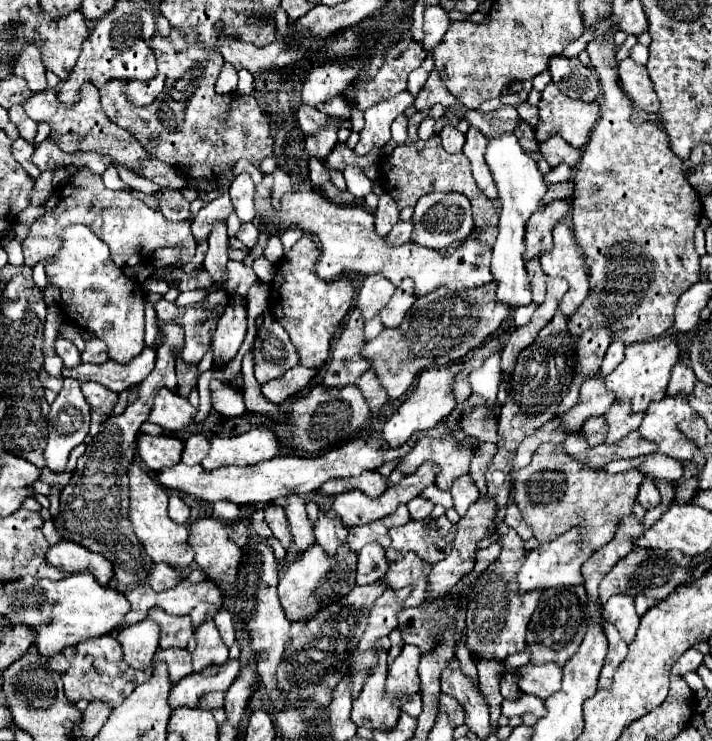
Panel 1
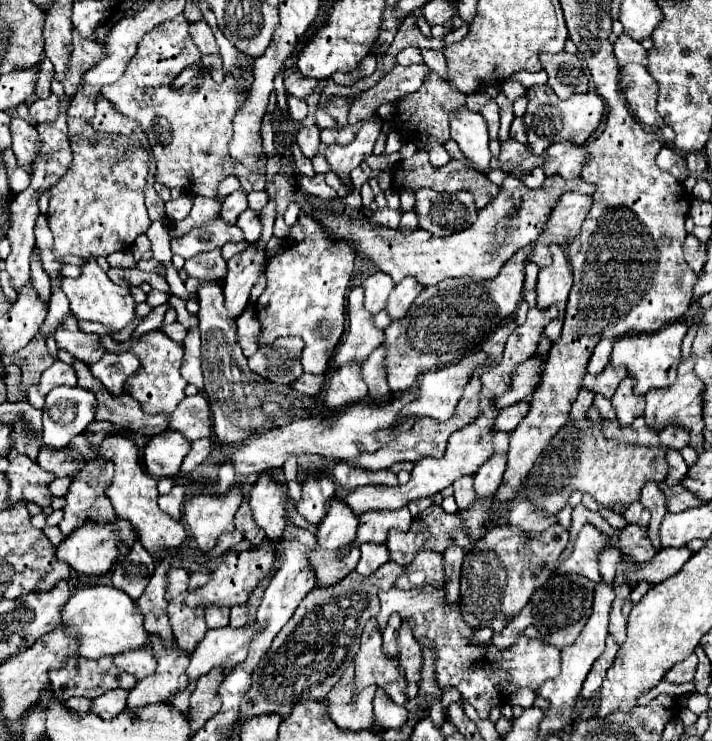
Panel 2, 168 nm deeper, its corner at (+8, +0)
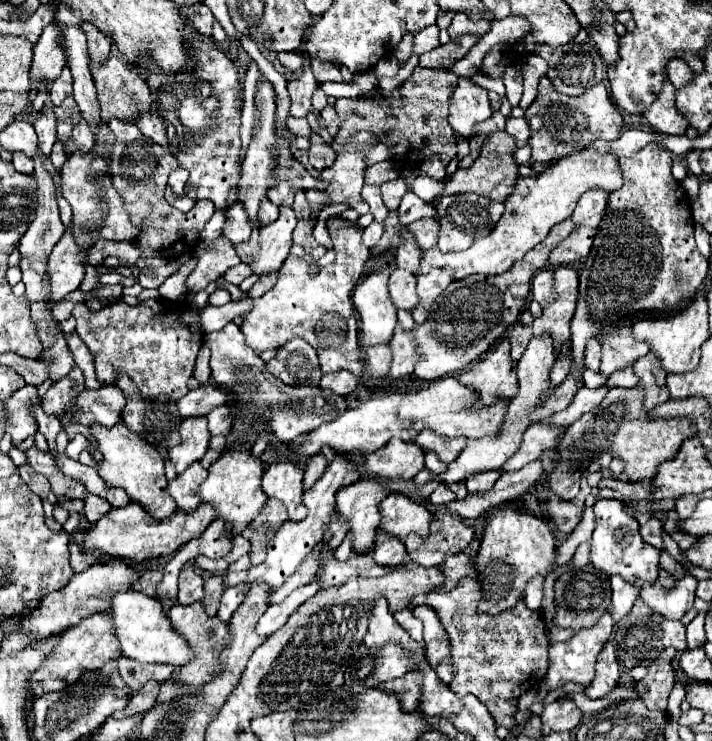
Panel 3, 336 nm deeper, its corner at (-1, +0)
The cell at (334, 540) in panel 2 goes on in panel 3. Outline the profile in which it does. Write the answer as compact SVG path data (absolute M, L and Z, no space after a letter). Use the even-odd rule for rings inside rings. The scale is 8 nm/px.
M368 477L340 487L336 493L336 511L350 523L354 547L360 553L366 553L374 545L380 525L380 501L386 495L386 481L368 481Z

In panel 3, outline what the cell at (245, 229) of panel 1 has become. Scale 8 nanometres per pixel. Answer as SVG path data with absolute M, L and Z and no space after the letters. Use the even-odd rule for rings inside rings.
M264 197L264 201L260 201L260 211L258 211L260 225L272 223L272 221L276 221L276 217L278 217L278 205L274 205L268 197Z

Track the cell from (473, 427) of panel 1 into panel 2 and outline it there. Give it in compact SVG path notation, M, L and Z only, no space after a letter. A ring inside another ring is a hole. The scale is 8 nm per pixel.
M519 401L519 403L511 405L511 407L501 409L501 413L495 417L493 431L511 433L521 423L521 419L527 415L527 411L529 411L529 403L525 403L525 401Z

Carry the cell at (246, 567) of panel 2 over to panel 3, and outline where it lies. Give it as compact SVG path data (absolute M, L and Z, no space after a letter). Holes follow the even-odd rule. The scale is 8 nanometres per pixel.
M336 453L336 457L328 463L328 469L324 469L324 477L320 477L320 481L316 481L316 485L312 485L312 489L306 489L303 493L303 503L308 509L308 515L304 521L286 521L274 535L274 539L268 543L268 557L262 565L258 567L250 567L248 571L248 579L244 585L252 585L252 581L256 579L264 579L272 591L276 591L294 571L296 567L304 561L304 557L312 551L312 547L316 543L322 541L324 531L330 525L330 517L336 509L336 491L342 485L350 485L354 481L360 479L360 471L358 465L354 461L350 461L348 457L340 457L340 453Z

